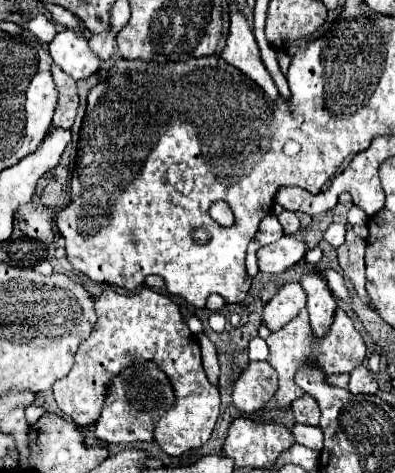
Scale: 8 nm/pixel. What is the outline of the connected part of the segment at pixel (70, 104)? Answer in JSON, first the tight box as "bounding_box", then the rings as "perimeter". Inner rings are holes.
{"bounding_box":[51,63,79,129],"perimeter":[[[55,63],[51,65],[51,73],[53,73],[55,87],[59,91],[59,99],[57,99],[57,107],[55,107],[55,115],[53,115],[53,127],[71,129],[75,115],[77,115],[77,105],[79,105],[75,79],[65,75]]]}

